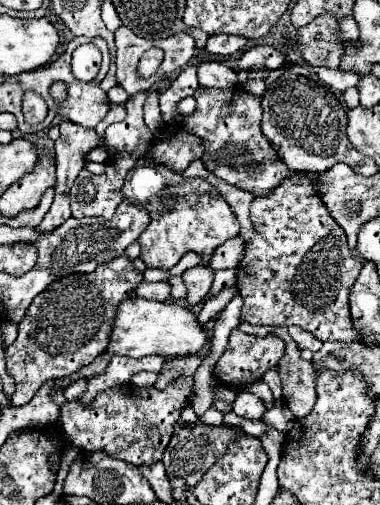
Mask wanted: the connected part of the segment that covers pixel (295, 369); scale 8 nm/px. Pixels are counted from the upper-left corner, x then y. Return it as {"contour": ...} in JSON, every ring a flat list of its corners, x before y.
{"contour":[[240,323,238,327,244,333,252,335,268,335,274,333,286,341,286,353,282,359,282,389,284,389,284,403,294,413,294,417,308,415,312,403,316,401,316,371,312,369,312,361,304,361,300,357,300,347,292,341,288,327,268,327,268,325,250,325]]}

